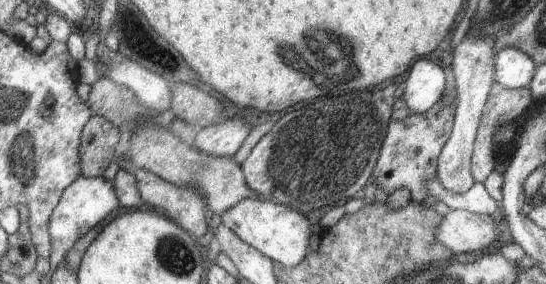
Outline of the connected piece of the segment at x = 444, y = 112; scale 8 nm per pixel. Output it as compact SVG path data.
M398 98L394 104L394 114L390 118L390 128L384 132L384 142L382 142L382 158L374 166L374 178L372 182L382 188L388 196L396 188L406 188L412 194L412 202L420 204L420 200L426 196L424 190L424 180L436 176L436 166L440 152L446 144L446 140L452 134L454 126L454 106L434 106L426 114L412 114L412 110L406 106L404 98Z

